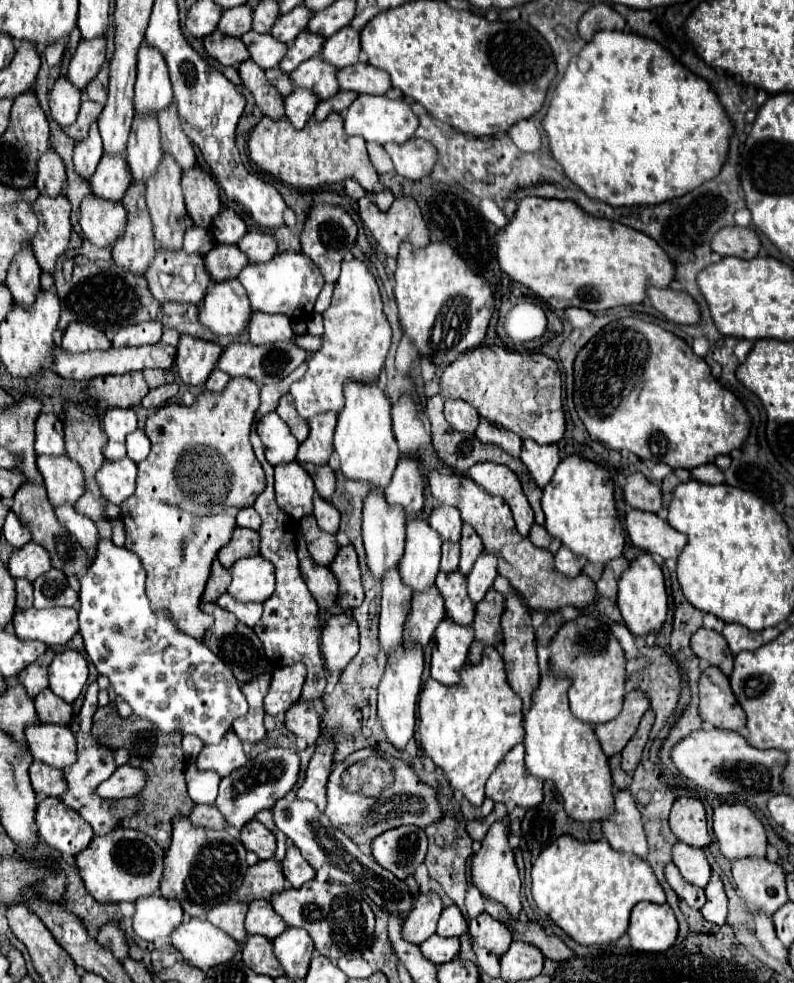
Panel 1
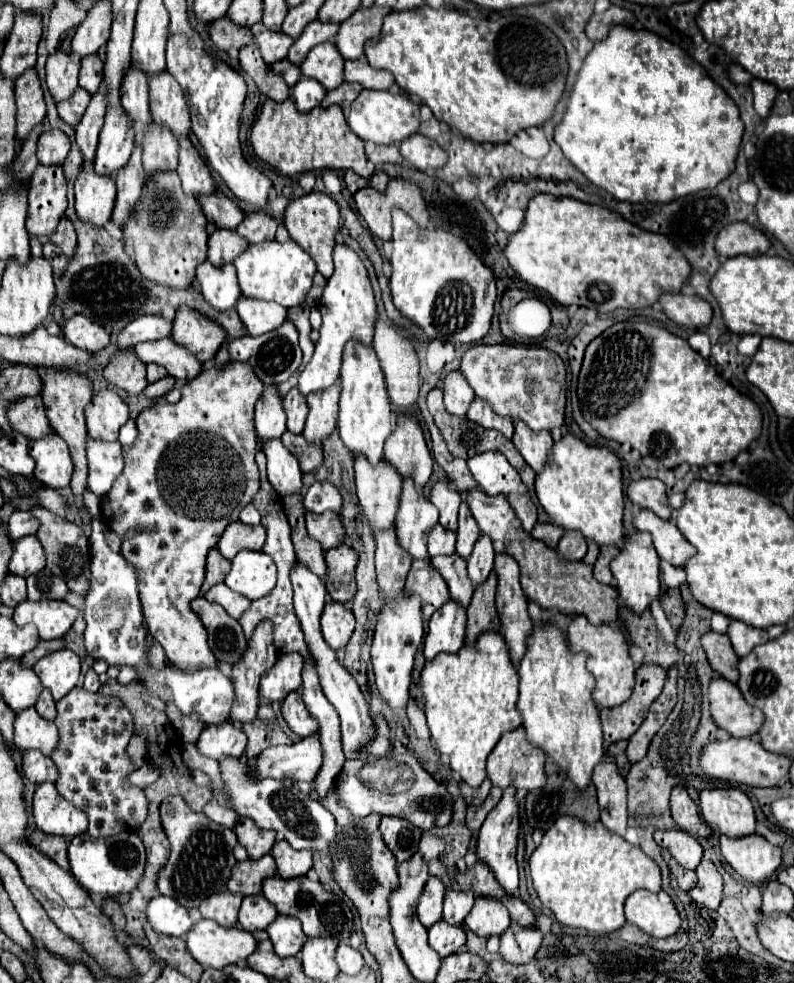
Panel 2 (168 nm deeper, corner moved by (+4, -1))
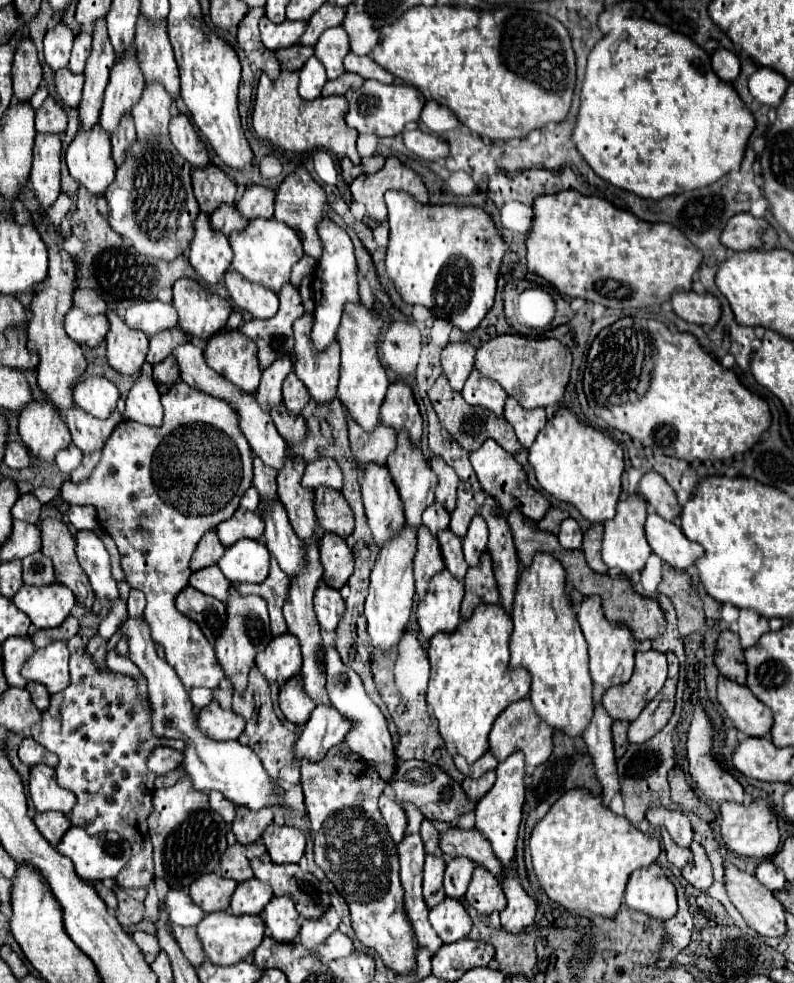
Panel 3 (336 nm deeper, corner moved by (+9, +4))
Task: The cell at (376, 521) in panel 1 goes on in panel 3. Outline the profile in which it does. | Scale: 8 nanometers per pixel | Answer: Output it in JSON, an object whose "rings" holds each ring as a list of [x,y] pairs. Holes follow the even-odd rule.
{"rings":[[[348,419],[348,433],[350,433],[350,447],[360,465],[364,463],[386,463],[388,455],[396,447],[396,433],[386,429],[386,425],[380,425],[374,429],[374,433],[366,433],[360,425],[354,425],[354,421]]]}

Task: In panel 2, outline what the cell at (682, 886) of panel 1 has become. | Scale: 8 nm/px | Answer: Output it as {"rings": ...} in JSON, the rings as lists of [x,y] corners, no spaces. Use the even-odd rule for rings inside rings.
{"rings":[[[663,850],[663,860],[667,862],[667,866],[669,866],[669,870],[671,870],[671,874],[675,876],[675,880],[677,880],[677,884],[679,884],[679,888],[683,890],[683,892],[689,892],[693,886],[695,886],[695,882],[697,882],[697,876],[695,876],[695,872],[689,872],[689,870],[683,870],[673,858],[671,858],[671,854],[667,852],[667,850]]]}

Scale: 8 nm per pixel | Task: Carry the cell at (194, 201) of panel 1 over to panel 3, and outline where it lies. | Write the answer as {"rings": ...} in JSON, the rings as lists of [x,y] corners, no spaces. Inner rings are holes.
{"rings":[[[178,113],[170,121],[170,139],[178,153],[192,165],[192,167],[204,167],[208,165],[208,151],[204,141],[198,137],[196,129],[188,121],[186,115]]]}

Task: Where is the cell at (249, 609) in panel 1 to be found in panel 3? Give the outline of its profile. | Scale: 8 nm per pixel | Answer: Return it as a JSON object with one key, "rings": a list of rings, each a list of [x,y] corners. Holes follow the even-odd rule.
{"rings":[[[210,565],[206,569],[198,569],[190,575],[190,585],[202,593],[208,593],[220,601],[226,601],[230,581],[222,575],[218,565]]]}

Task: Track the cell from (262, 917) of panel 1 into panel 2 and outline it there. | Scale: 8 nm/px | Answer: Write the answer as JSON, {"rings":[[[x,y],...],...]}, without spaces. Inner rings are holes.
{"rings":[[[261,894],[259,896],[245,896],[241,910],[239,910],[239,926],[247,932],[267,930],[271,922],[275,922],[277,910],[271,906]]]}

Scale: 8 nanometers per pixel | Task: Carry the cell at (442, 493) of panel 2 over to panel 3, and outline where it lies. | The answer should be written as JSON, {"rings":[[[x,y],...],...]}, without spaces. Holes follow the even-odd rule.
{"rings":[[[432,455],[430,457],[430,467],[438,475],[436,501],[442,503],[448,511],[452,511],[454,505],[456,505],[456,489],[458,489],[458,481],[460,479],[454,473],[454,469],[450,469],[450,465],[446,465],[442,461],[442,457],[438,457],[438,455]]]}

